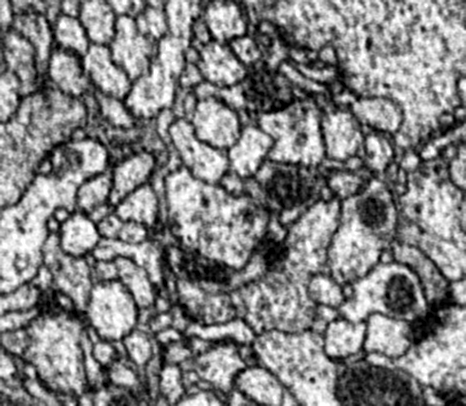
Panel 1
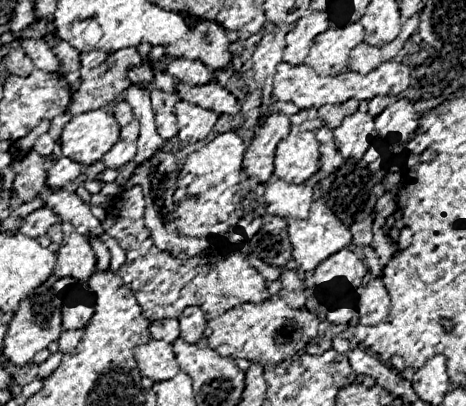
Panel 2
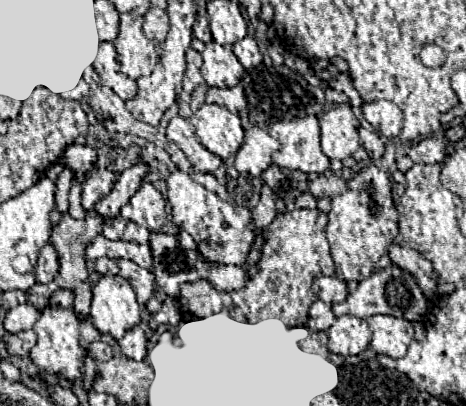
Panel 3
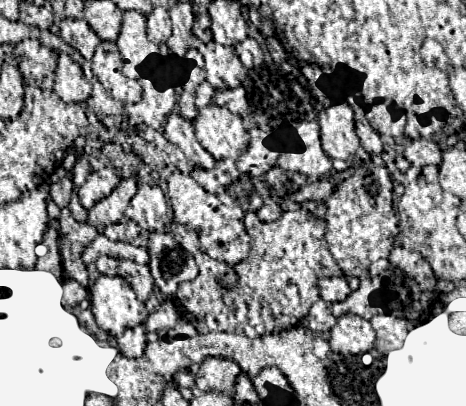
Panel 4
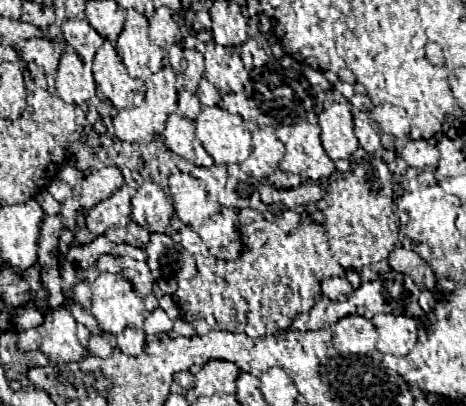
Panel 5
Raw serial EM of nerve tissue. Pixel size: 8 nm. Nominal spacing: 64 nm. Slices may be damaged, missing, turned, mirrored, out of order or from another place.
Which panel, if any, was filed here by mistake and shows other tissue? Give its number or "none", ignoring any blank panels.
none

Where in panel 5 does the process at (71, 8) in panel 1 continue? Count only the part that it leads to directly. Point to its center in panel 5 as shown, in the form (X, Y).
(74, 5)

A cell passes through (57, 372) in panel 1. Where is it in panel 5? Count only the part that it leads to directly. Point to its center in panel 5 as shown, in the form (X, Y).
(59, 329)

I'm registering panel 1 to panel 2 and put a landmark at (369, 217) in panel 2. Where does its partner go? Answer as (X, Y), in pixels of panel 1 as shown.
(301, 85)

